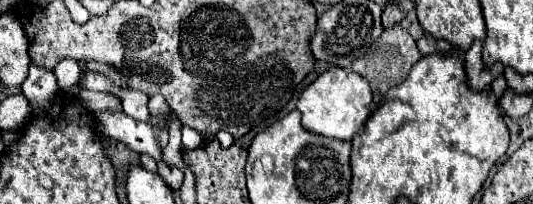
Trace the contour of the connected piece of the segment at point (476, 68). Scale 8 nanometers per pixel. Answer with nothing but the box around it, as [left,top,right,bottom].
[464,40,504,90]

